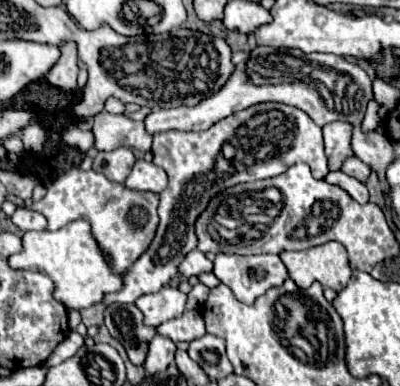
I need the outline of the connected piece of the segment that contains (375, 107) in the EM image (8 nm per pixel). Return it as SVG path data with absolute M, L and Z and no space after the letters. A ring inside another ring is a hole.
M374 99L367 104L365 117L360 125L363 132L374 131L377 128L381 120L378 115L379 108L380 105Z

